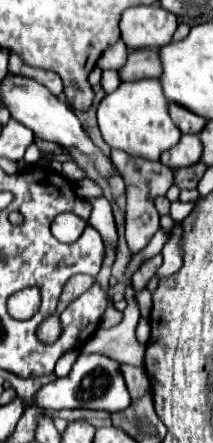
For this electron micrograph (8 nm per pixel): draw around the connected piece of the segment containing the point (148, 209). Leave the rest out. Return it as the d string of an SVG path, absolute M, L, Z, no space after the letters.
M112 150L110 158L126 182L126 198L128 198L126 242L128 242L130 252L134 254L134 252L140 252L152 240L152 236L160 230L160 214L154 208L154 198L164 196L168 188L174 184L174 170L170 166L164 166L162 162L150 162L144 158L136 158L122 150Z

